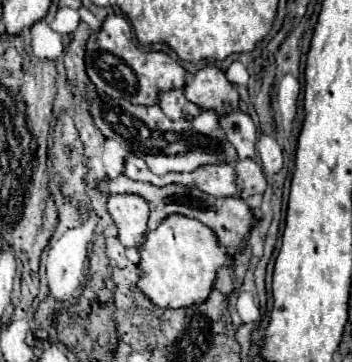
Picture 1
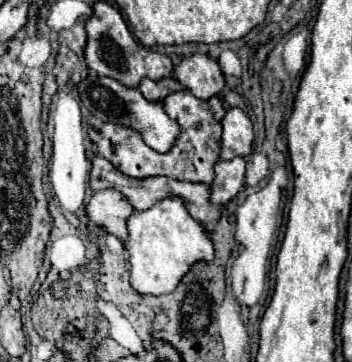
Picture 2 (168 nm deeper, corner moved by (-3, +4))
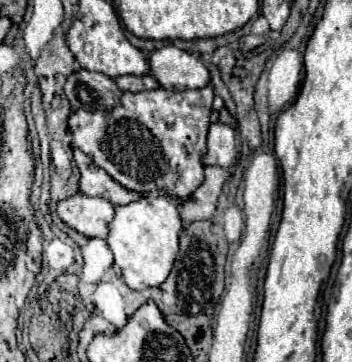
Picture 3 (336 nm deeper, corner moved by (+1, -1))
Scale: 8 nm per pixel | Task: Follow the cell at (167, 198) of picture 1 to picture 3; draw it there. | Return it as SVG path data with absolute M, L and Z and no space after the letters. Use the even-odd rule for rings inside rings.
M72 148L74 152L74 162L80 170L80 180L78 180L78 190L86 196L98 196L98 198L106 198L112 204L130 204L146 194L136 194L136 192L128 192L126 188L122 188L118 182L114 182L106 170L94 166L92 158L86 156L82 150Z

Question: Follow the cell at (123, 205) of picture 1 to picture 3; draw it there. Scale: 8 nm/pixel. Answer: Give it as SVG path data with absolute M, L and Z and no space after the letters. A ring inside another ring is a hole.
M74 194L56 204L56 214L66 226L84 236L106 238L108 222L114 218L114 204L104 198Z

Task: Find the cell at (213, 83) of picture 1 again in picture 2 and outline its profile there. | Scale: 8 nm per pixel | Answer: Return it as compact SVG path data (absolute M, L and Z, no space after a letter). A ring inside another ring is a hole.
M200 53L182 59L174 69L174 77L194 97L204 99L204 101L218 95L226 87L220 65L208 55L200 55Z

